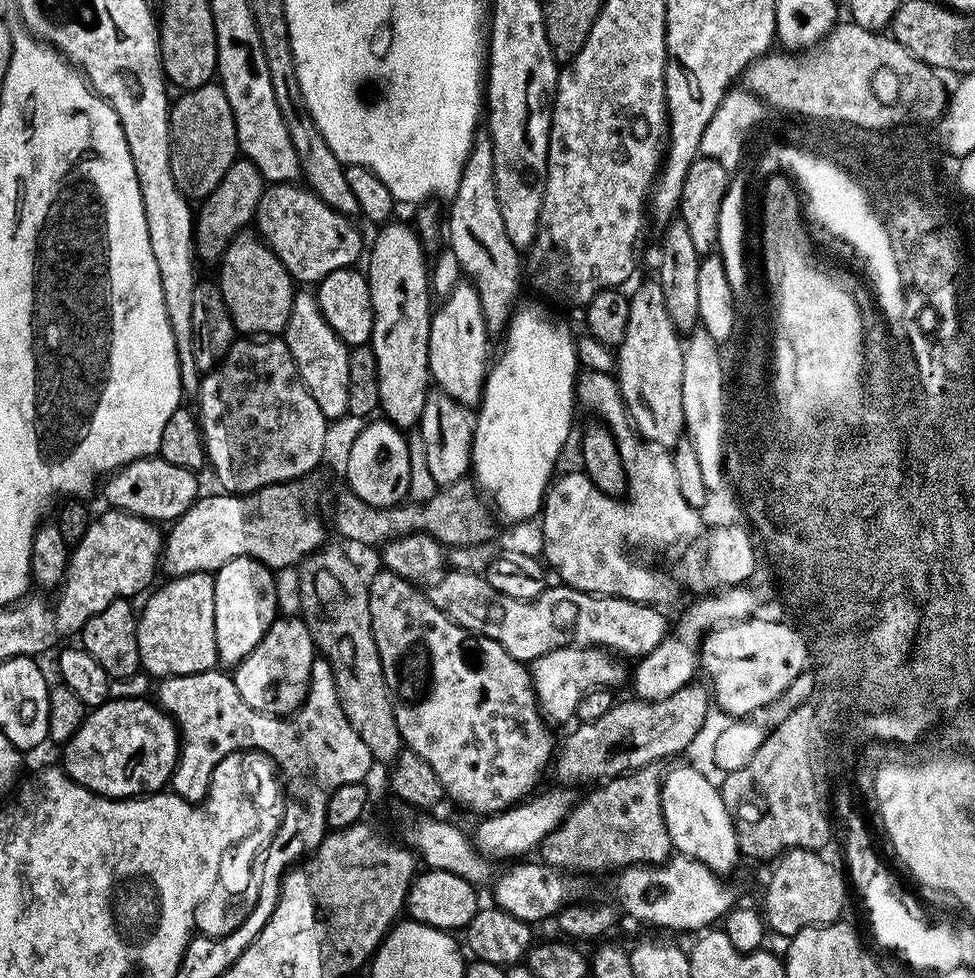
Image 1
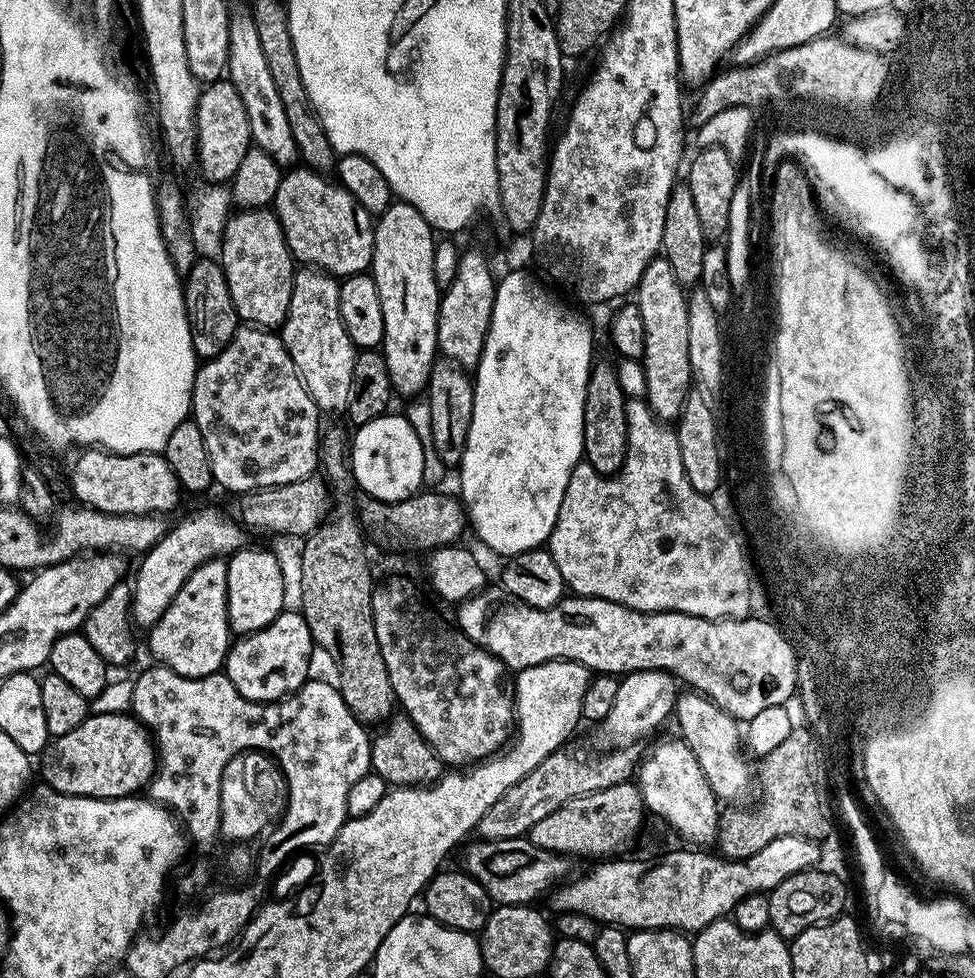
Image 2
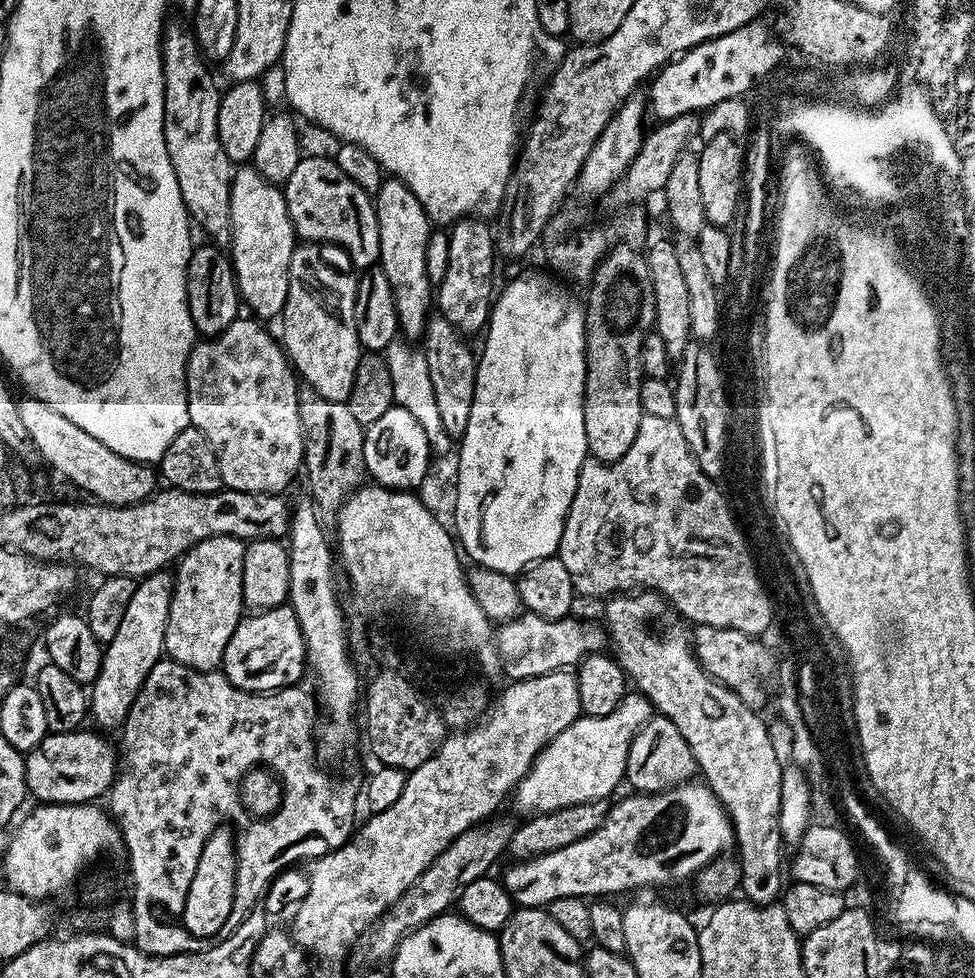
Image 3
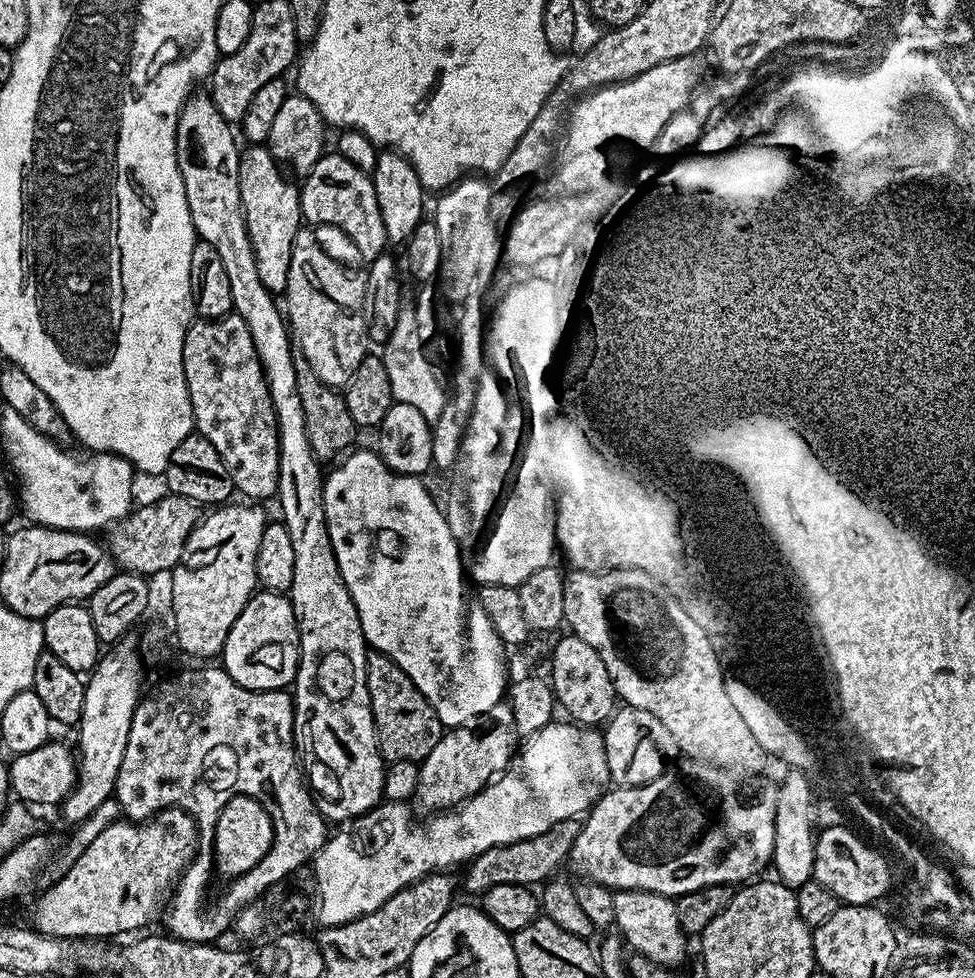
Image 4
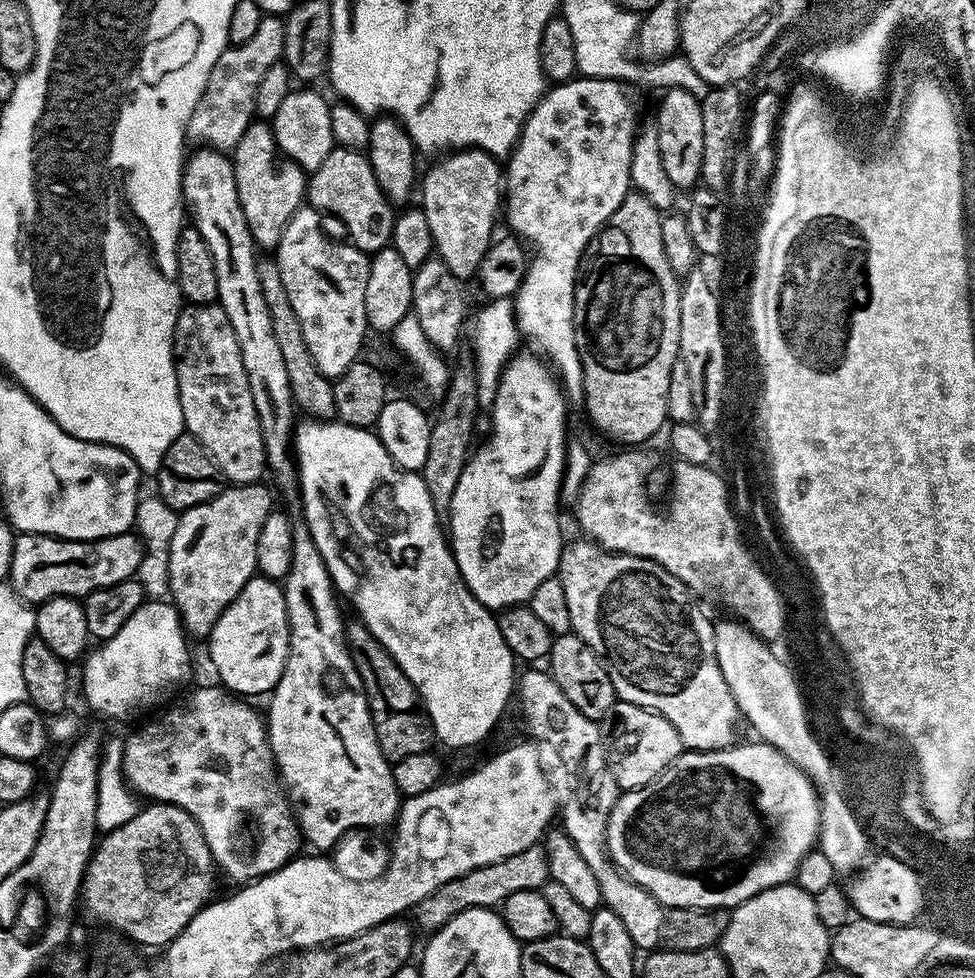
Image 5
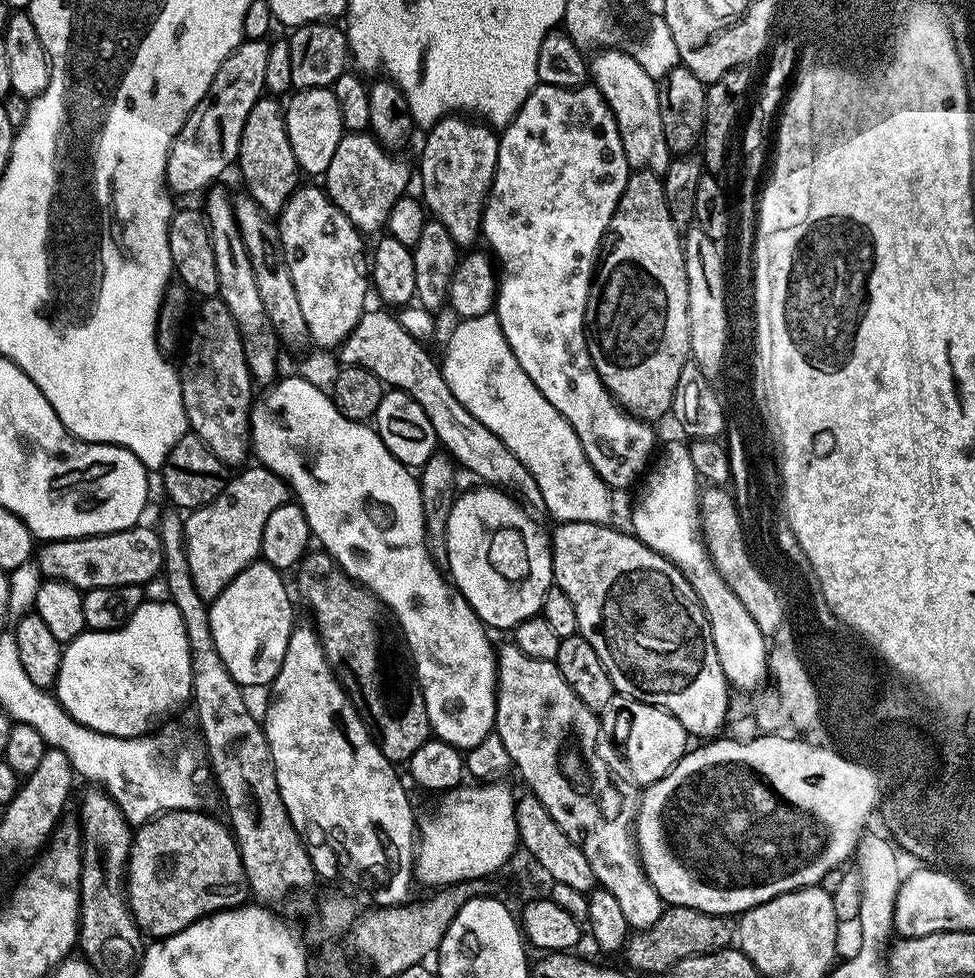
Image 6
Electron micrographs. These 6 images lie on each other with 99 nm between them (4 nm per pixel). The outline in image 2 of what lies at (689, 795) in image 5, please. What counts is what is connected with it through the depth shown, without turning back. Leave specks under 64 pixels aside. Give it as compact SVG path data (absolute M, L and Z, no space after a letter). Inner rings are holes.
M523 836L509 840L477 839L475 843L469 843L463 849L465 852L462 868L484 887L486 894L496 906L531 905L539 896L547 897L553 889L565 883L573 871L573 861L569 857L560 856L550 850L542 850L542 846L534 846L534 842Z

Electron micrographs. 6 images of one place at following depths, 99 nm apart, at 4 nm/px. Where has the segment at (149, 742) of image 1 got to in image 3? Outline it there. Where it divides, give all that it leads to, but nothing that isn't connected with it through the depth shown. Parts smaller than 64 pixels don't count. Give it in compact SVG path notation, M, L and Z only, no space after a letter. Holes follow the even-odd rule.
M99 731L84 732L49 732L24 756L24 787L33 801L41 804L86 804L99 801L99 796L109 791L113 780L118 775L116 769L116 752L112 744Z

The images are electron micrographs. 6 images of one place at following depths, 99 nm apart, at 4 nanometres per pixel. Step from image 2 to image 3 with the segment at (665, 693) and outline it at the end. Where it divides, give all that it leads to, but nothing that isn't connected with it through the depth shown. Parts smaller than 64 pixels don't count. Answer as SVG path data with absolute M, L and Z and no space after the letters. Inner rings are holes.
M629 691L622 702L605 716L581 715L562 734L558 734L536 756L531 770L520 779L514 789L516 808L523 814L554 812L590 802L607 801L608 795L626 780L626 762L632 739L654 714L651 702L639 692Z

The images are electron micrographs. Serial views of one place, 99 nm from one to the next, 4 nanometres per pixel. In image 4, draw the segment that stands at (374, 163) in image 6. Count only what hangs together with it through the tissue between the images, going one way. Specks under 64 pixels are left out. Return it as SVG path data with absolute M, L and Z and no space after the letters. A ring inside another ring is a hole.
M332 150L320 157L318 162L303 177L300 189L300 214L309 225L325 224L328 228L337 228L340 232L345 232L350 239L356 243L356 248L360 251L360 256L364 262L371 262L378 257L385 255L389 247L386 238L386 226L382 226L382 213L378 211L378 198L374 198L374 186L369 173L358 170L354 162L346 162L340 153Z

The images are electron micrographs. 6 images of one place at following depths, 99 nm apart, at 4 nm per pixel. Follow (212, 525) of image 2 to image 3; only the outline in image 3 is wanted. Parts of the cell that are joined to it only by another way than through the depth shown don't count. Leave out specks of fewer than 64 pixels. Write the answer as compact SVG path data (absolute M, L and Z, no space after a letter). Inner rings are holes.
M163 570L143 577L137 583L134 595L130 597L130 602L126 606L126 614L122 617L122 623L118 625L118 634L104 648L104 657L100 673L95 682L90 686L90 716L94 721L101 724L99 727L119 729L128 716L130 706L150 670L165 655L164 643L166 642L166 622L170 618L170 602L172 601L172 585L174 576L171 571Z

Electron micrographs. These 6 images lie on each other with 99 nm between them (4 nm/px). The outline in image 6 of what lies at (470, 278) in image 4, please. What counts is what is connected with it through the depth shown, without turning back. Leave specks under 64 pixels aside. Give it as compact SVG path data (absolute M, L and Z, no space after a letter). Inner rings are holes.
M453 114L443 116L425 136L420 172L418 168L422 203L435 220L450 230L450 238L457 246L471 249L475 245L472 243L481 239L480 219L498 162L499 135L487 123Z

